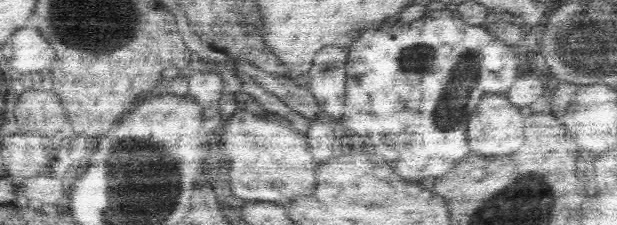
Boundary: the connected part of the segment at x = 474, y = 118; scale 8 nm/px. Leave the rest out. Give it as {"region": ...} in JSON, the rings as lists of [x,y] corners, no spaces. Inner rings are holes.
{"region":[[[486,94],[480,99],[476,112],[470,116],[468,122],[468,140],[470,148],[484,156],[500,156],[516,152],[522,142],[522,114],[517,106],[512,105],[510,99],[502,94]]]}

